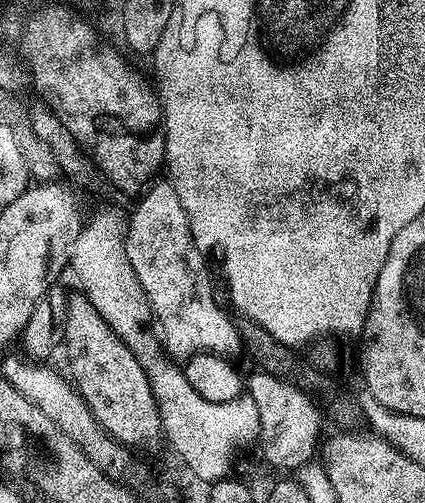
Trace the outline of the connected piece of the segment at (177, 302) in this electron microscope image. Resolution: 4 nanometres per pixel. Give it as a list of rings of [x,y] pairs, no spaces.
[[[159,182],[151,183],[149,187],[141,193],[140,199],[142,199],[142,201],[135,206],[134,213],[129,213],[128,223],[126,225],[126,253],[128,254],[128,262],[132,262],[132,270],[136,270],[136,278],[140,282],[140,286],[144,290],[144,294],[150,303],[150,311],[153,319],[156,321],[156,328],[160,333],[162,347],[178,362],[185,362],[198,353],[217,353],[222,357],[234,358],[234,355],[236,355],[237,352],[241,353],[243,351],[243,344],[241,336],[238,333],[237,323],[235,323],[233,319],[230,321],[229,314],[218,305],[218,300],[214,297],[214,288],[210,285],[210,268],[206,265],[205,258],[202,257],[205,256],[203,249],[196,246],[194,231],[190,228],[190,219],[184,210],[184,206],[180,202],[180,198],[176,194],[174,185],[169,182],[163,182],[163,184],[158,183]]]

